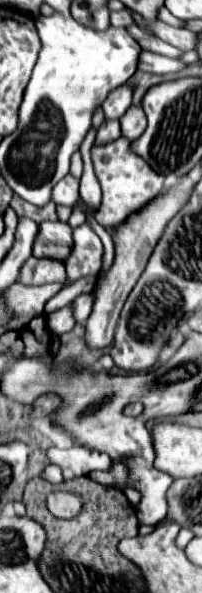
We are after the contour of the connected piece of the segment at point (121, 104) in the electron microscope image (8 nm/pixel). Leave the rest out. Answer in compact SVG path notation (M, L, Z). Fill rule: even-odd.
M126 83L118 89L114 89L108 97L106 97L106 103L102 103L102 111L104 111L104 117L110 121L110 119L120 119L128 107L132 103L132 85Z

